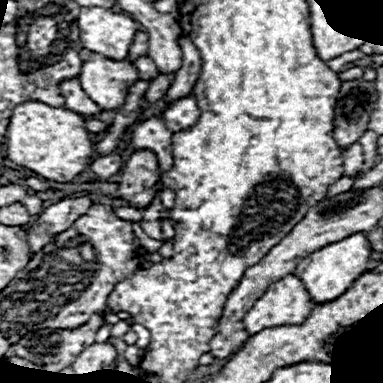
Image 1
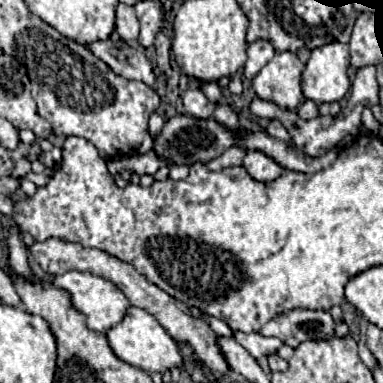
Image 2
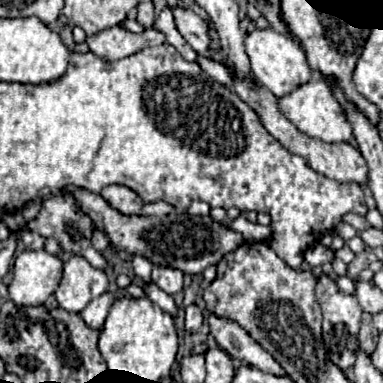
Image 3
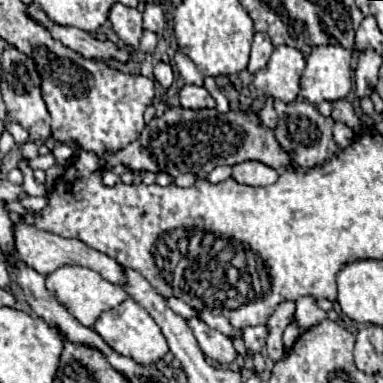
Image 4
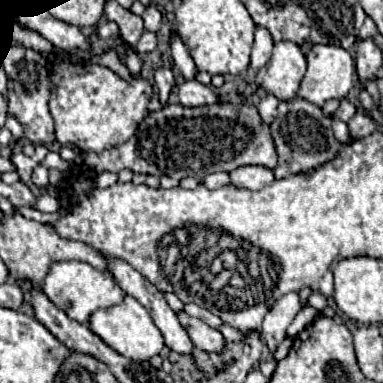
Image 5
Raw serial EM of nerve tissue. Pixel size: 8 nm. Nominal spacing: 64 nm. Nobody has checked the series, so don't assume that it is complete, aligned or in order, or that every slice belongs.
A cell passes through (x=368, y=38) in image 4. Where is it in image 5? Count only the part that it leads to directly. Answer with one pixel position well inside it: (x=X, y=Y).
(x=369, y=30)

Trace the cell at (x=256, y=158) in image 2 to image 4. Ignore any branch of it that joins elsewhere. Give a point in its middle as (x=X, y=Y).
(x=253, y=174)

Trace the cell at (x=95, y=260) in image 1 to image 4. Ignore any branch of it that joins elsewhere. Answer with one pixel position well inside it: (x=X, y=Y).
(x=102, y=110)

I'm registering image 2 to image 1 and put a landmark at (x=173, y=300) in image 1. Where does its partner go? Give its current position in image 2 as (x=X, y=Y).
(x=82, y=198)

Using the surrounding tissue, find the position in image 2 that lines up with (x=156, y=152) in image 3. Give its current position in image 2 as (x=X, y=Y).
(x=235, y=222)

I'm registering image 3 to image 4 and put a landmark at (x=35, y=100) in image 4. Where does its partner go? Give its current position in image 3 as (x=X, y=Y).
(x=325, y=315)

